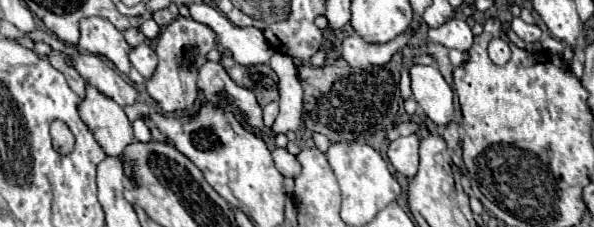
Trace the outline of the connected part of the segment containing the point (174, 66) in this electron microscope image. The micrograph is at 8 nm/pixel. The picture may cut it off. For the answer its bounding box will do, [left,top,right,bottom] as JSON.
[147,16,217,112]

